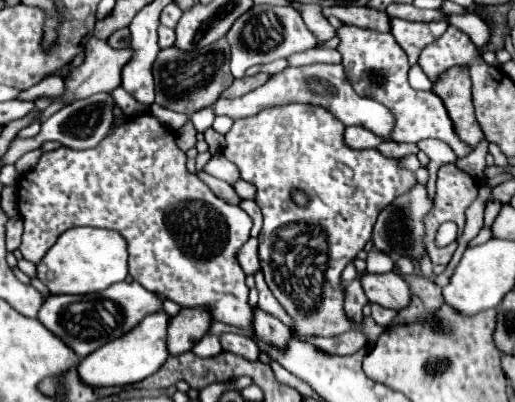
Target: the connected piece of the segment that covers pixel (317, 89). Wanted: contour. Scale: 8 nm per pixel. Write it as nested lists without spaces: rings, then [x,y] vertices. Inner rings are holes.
[[[311,64],[311,66],[301,66],[301,68],[285,68],[283,72],[271,76],[269,82],[265,82],[257,90],[253,90],[241,98],[233,98],[233,100],[221,98],[215,102],[213,108],[215,108],[215,114],[225,114],[225,116],[231,116],[233,120],[239,120],[239,118],[255,116],[265,108],[285,106],[291,102],[321,106],[321,108],[329,110],[333,116],[337,116],[345,126],[363,126],[363,128],[369,128],[375,134],[391,140],[393,116],[389,116],[389,110],[385,110],[385,106],[381,106],[379,102],[373,102],[369,98],[355,94],[341,64]]]

